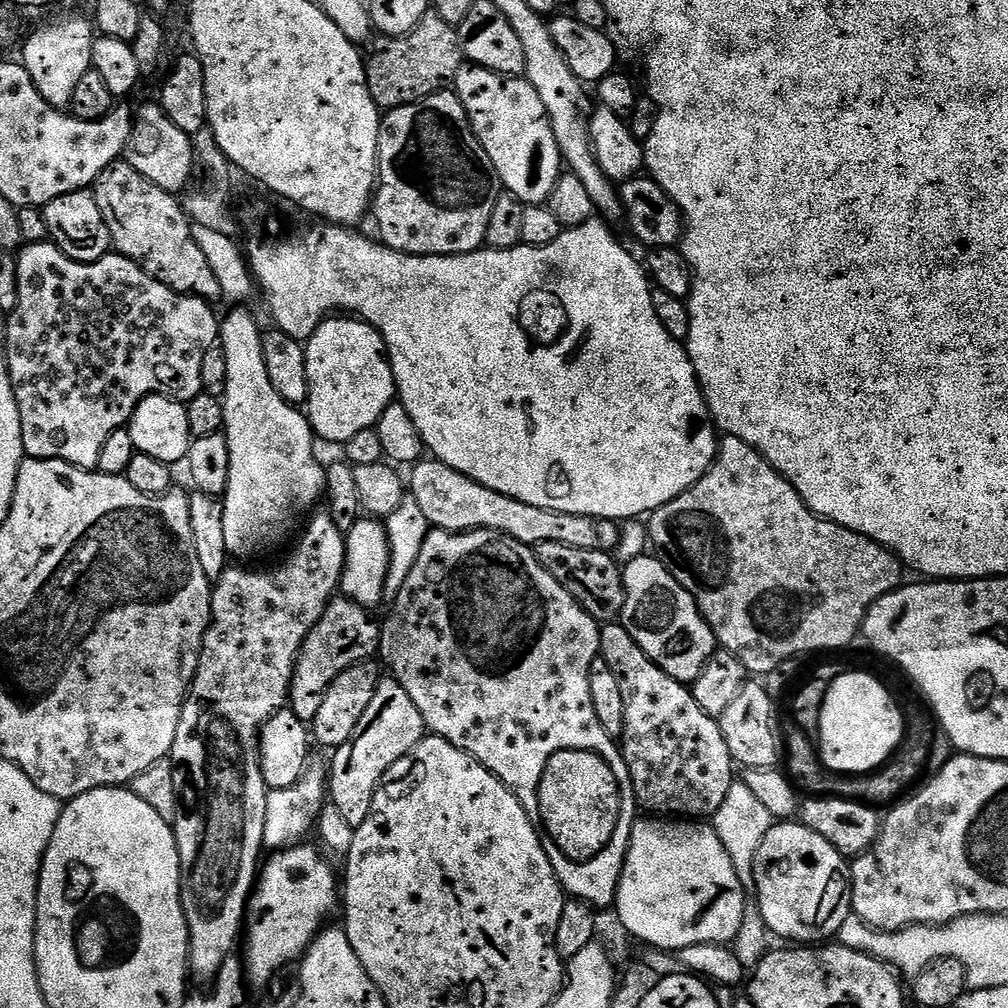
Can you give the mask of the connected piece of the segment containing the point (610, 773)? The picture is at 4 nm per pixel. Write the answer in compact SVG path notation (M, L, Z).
M560 754L560 756L548 756L546 762L544 762L544 768L540 772L540 778L538 778L538 784L536 784L536 814L538 814L538 820L534 822L542 822L542 826L537 826L536 833L541 842L546 842L546 847L544 848L554 848L554 852L558 852L560 856L564 856L570 864L574 866L582 866L582 864L596 864L600 860L600 856L614 844L616 836L620 834L620 820L622 820L622 808L624 808L624 802L626 802L626 796L624 796L624 788L622 788L622 782L620 782L620 776L616 774L616 770L612 768L612 762L610 758L606 758L604 754Z

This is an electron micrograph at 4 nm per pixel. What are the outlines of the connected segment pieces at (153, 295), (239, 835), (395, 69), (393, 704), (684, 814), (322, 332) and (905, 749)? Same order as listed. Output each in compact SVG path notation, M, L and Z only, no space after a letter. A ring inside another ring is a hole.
M45 242L21 247L16 265L18 266L18 306L7 317L8 345L6 345L6 351L8 373L12 379L12 389L16 395L20 421L22 422L25 457L34 460L65 460L79 468L95 469L106 438L110 438L110 434L114 434L114 430L127 425L136 407L146 397L159 394L187 402L200 395L202 391L202 358L206 358L206 350L217 347L220 339L221 321L218 316L216 320L216 312L212 309L215 307L209 301L170 290L170 286L150 278L150 274L141 270L133 260L128 260L119 254L109 254L93 264L83 264L77 260L71 260L55 244Z
M327 510L320 511L317 511L307 521L307 524L309 523L308 529L306 529L306 524L303 531L299 533L299 536L301 535L300 541L293 546L292 553L277 568L272 568L269 572L251 572L248 568L229 566L224 571L222 578L214 582L212 589L212 622L208 625L208 633L204 635L204 645L200 651L200 668L196 672L196 677L192 679L192 691L188 693L188 699L184 702L182 718L178 722L178 734L174 738L174 746L170 753L170 759L175 767L181 773L184 771L184 778L182 774L183 783L184 780L188 783L185 788L183 785L182 790L178 791L177 794L179 808L174 831L178 854L180 855L180 901L182 902L182 910L186 914L186 926L188 927L188 967L195 979L197 976L198 979L208 982L216 977L223 962L228 956L233 955L234 949L232 947L235 944L237 947L238 941L241 939L244 927L244 909L248 907L248 897L252 895L253 887L258 879L258 865L262 860L260 852L262 853L264 848L263 827L266 821L267 796L270 791L260 769L260 729L268 723L268 719L275 712L279 712L281 708L288 704L292 675L296 670L296 660L299 658L310 630L322 618L322 614L326 610L326 606L332 601L333 596L337 595L340 588L340 579L344 577L344 567L348 562L346 558L348 550L346 533L338 530L338 526L334 526L334 518L331 513Z
M429 10L407 36L377 35L371 41L372 53L367 53L368 89L377 108L391 110L406 102L423 100L426 96L447 89L465 63L460 48L460 34L446 23L435 10Z
M391 678L381 679L378 690L374 690L374 699L370 701L370 707L366 714L358 721L358 727L354 734L350 734L350 742L346 742L341 748L335 749L333 760L330 760L330 775L327 777L327 795L330 803L350 822L355 830L366 822L366 818L372 809L376 787L380 779L418 742L424 739L426 729L424 719L410 699L410 694L402 690L397 680Z
M608 622L600 629L599 659L610 666L614 678L618 678L618 687L622 689L622 703L626 705L626 726L624 735L618 741L618 747L624 753L626 770L632 779L636 803L645 813L659 814L664 818L710 818L722 806L726 794L730 794L730 786L734 782L732 776L738 772L730 754L730 746L726 746L726 738L722 738L720 721L710 718L698 702L694 702L694 694L687 684L680 684L666 670L662 670L634 642L620 622Z
M329 318L318 326L318 330L304 344L306 354L306 378L308 379L308 403L306 415L312 425L313 433L321 441L329 440L342 446L354 434L367 428L375 428L384 411L397 399L396 379L386 355L384 339L380 331L365 324L359 318Z
M927 711L924 712L907 713L904 739L900 741L900 747L883 770L867 774L830 771L824 767L817 745L809 736L794 722L785 723L782 728L782 752L786 757L786 764L788 760L787 775L797 789L805 788L813 797L837 796L840 800L858 800L873 806L879 805L879 800L895 801L901 794L909 791L907 788L919 778L924 763L932 756L932 743L936 740L936 732L938 736L938 728L933 717Z

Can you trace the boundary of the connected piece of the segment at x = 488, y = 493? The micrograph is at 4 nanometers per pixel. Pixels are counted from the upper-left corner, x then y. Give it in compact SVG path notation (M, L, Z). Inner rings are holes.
M435 458L417 460L411 465L410 472L412 477L409 475L406 480L410 498L418 502L422 514L426 514L426 522L433 529L442 532L494 530L529 546L542 542L562 542L578 550L598 550L609 554L615 553L619 546L621 525L615 520L526 506L526 502L498 494L498 490L490 490L474 482L474 478Z

